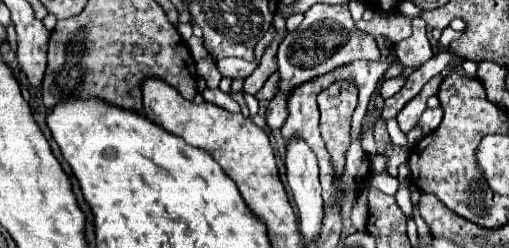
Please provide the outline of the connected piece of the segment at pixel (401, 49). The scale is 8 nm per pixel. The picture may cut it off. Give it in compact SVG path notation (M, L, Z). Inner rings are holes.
M412 21L412 34L399 44L395 44L399 62L403 62L407 68L417 68L419 64L427 62L433 56L431 44L427 40L426 22Z

